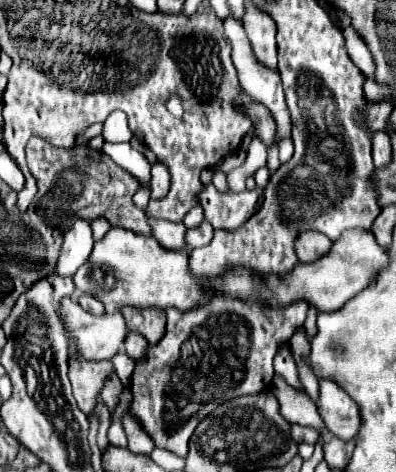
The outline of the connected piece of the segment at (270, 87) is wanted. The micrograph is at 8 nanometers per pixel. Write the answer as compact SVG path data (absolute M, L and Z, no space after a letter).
M227 17L225 21L225 37L227 41L231 43L233 47L233 53L231 53L231 59L233 59L233 65L237 69L237 77L239 77L239 83L241 83L241 89L247 91L253 99L261 101L273 115L275 123L277 123L277 139L273 143L273 147L267 149L267 169L269 169L269 175L273 175L273 171L277 171L277 167L281 165L279 163L279 141L285 139L285 135L291 137L291 119L289 119L289 107L285 103L285 95L283 95L283 87L281 87L281 77L279 73L275 71L269 71L267 67L263 67L255 57L253 57L253 49L247 41L247 35L245 35L245 29L241 23L237 23L235 19Z

